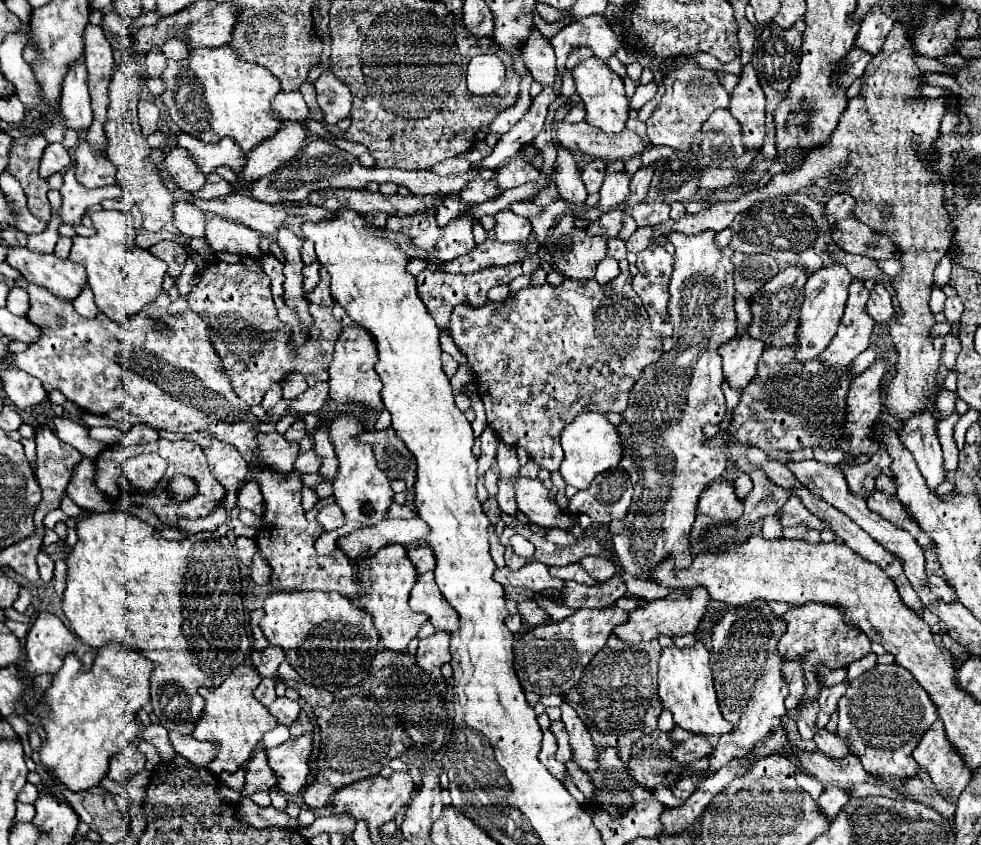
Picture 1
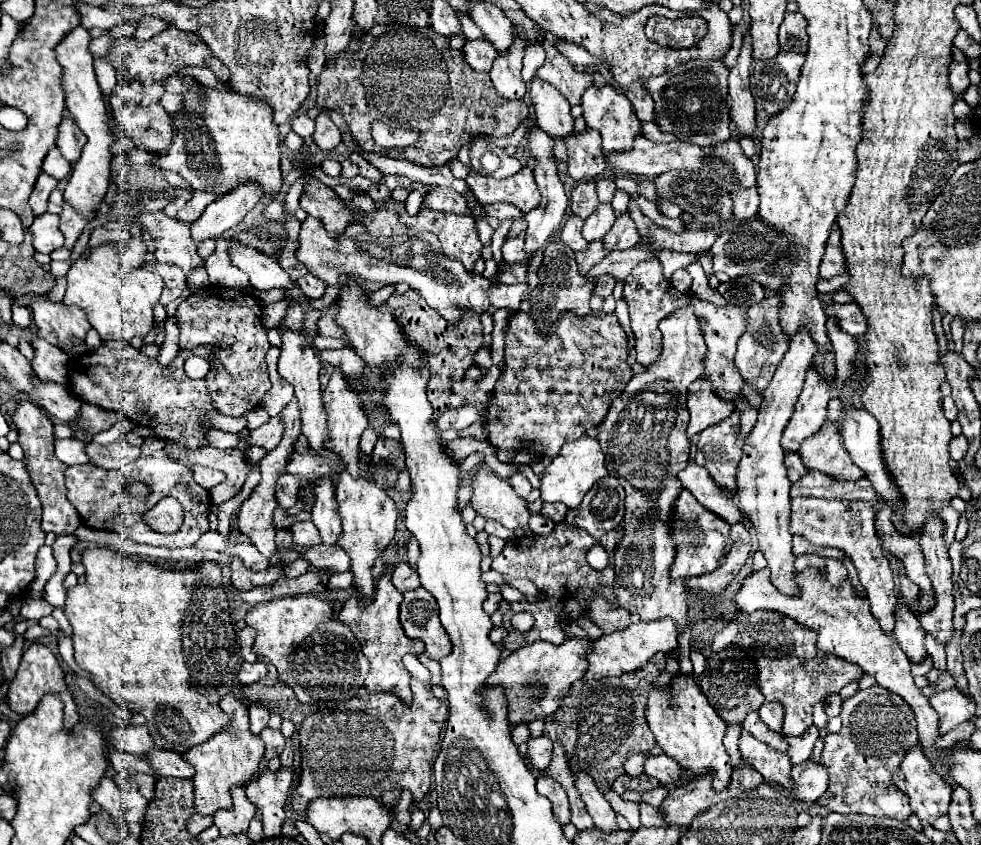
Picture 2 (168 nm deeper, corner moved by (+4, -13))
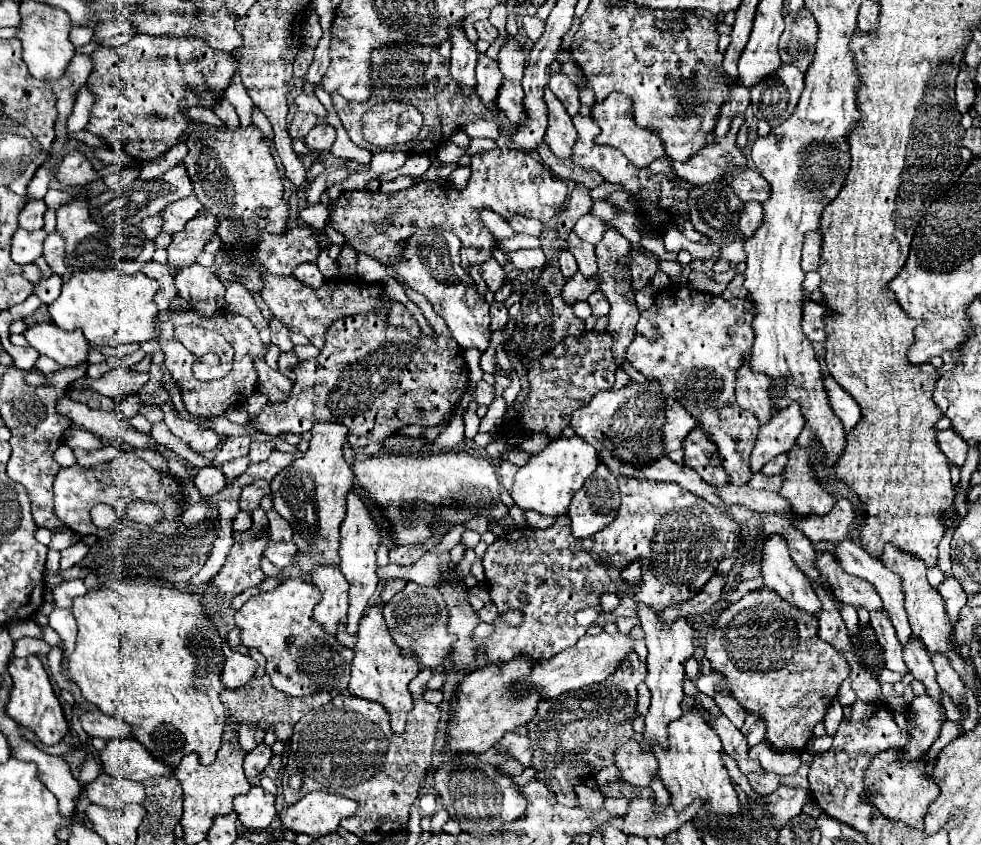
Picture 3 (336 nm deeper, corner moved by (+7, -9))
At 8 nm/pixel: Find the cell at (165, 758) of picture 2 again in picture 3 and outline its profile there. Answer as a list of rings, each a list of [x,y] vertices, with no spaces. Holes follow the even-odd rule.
[[[134,738],[112,740],[106,750],[100,752],[104,770],[110,776],[124,776],[132,780],[148,780],[154,776],[172,776],[174,768],[160,764],[158,758],[150,756],[146,748]]]

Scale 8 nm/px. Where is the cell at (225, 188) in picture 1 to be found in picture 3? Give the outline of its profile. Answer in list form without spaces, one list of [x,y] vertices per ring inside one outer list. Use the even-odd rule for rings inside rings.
[[[194,194],[188,196],[188,198],[184,198],[184,200],[172,202],[172,204],[168,204],[168,206],[162,210],[162,216],[164,216],[164,226],[162,226],[162,230],[164,230],[164,232],[170,232],[170,234],[180,232],[180,228],[184,228],[184,224],[186,224],[190,218],[198,216],[202,210],[204,210],[204,206],[200,204],[200,200],[198,200]]]

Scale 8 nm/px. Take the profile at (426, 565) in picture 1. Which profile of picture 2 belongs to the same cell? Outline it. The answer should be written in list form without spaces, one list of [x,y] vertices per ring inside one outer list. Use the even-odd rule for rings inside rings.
[[[405,562],[393,570],[393,584],[395,584],[395,588],[399,588],[399,592],[417,590],[421,586],[417,572],[413,572],[409,568],[409,564],[405,564]]]

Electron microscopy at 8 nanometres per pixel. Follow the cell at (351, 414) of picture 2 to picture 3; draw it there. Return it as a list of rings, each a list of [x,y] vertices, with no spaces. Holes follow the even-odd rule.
[[[318,422],[310,432],[312,440],[308,452],[278,472],[270,482],[274,508],[294,528],[294,542],[300,552],[296,564],[304,574],[316,568],[316,560],[324,560],[324,564],[328,564],[328,560],[340,562],[340,522],[344,520],[346,494],[354,490],[354,472],[342,452],[342,446],[348,442],[348,428],[340,422]]]

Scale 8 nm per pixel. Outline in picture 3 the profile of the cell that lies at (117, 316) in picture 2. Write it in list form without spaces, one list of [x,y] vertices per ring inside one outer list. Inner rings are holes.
[[[80,270],[70,276],[68,282],[64,282],[62,294],[52,304],[48,304],[48,314],[52,322],[64,330],[80,328],[90,344],[142,344],[154,340],[152,320],[158,312],[154,302],[156,290],[158,282],[142,272],[128,276],[118,270]]]

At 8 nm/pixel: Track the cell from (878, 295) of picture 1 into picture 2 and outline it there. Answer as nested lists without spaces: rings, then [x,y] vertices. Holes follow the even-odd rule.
[[[855,302],[849,304],[831,304],[827,310],[829,318],[835,318],[839,328],[851,336],[863,336],[867,330],[867,320]]]

